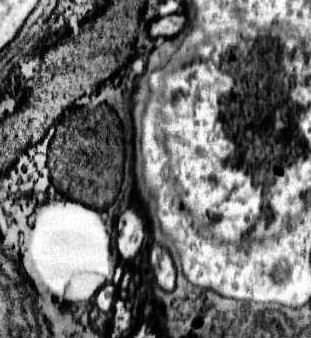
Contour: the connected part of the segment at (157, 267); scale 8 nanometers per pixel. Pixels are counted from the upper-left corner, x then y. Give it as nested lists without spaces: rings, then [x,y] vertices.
[[[155,244],[155,246],[151,248],[151,254],[149,254],[149,264],[151,264],[151,268],[153,268],[155,282],[157,282],[163,290],[173,290],[173,288],[175,288],[177,270],[175,270],[173,258],[171,258],[171,254],[167,252],[167,248]]]

